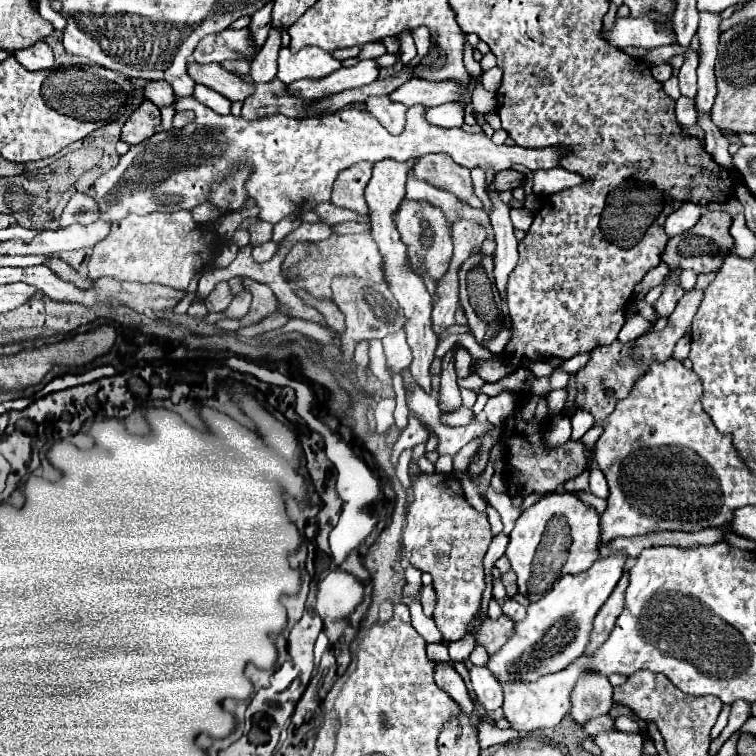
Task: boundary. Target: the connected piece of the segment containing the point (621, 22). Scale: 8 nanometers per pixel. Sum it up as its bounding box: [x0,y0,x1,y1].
[601,18,671,48]

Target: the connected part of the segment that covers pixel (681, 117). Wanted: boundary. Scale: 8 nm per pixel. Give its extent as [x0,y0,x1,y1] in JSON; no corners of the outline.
[675,96,697,128]

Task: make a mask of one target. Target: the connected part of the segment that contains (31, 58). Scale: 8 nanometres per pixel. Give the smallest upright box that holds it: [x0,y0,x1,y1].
[13,42,53,70]

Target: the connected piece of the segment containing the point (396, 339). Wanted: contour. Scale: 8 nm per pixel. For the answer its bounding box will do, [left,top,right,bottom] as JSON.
[383,332,411,372]

